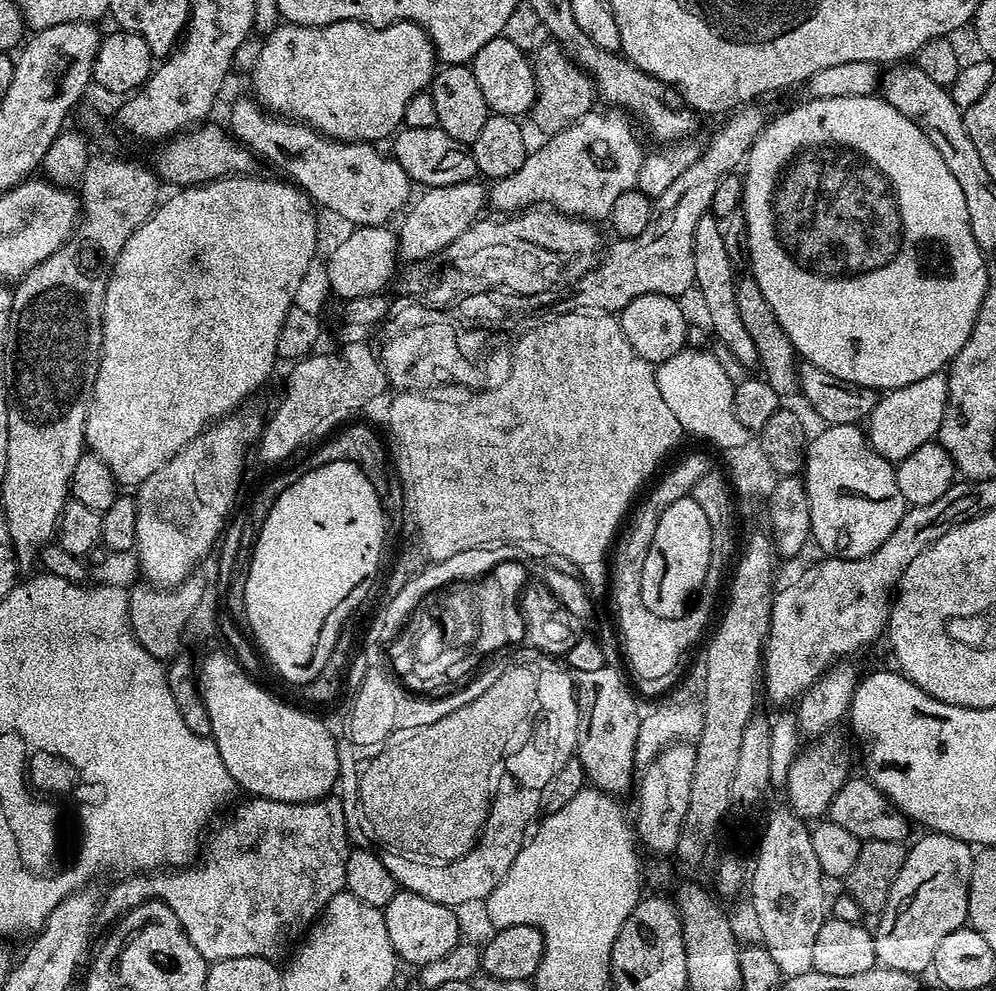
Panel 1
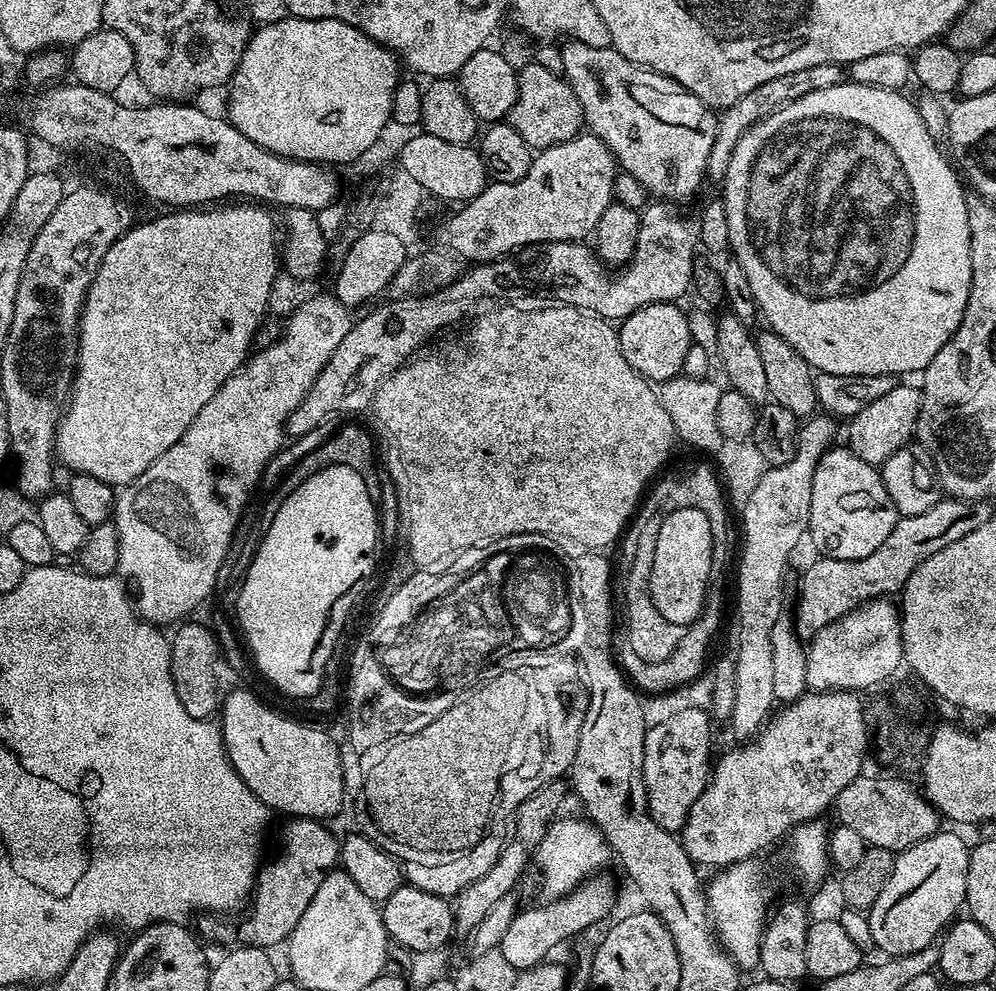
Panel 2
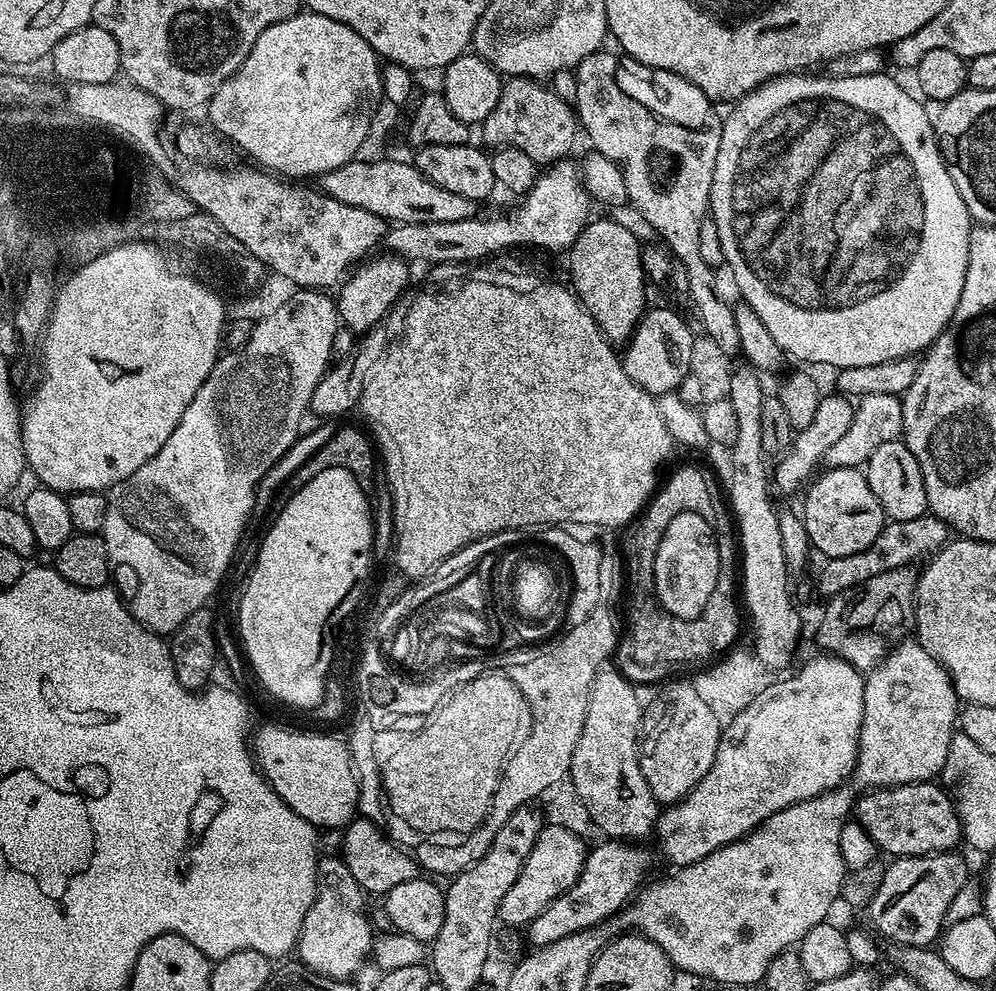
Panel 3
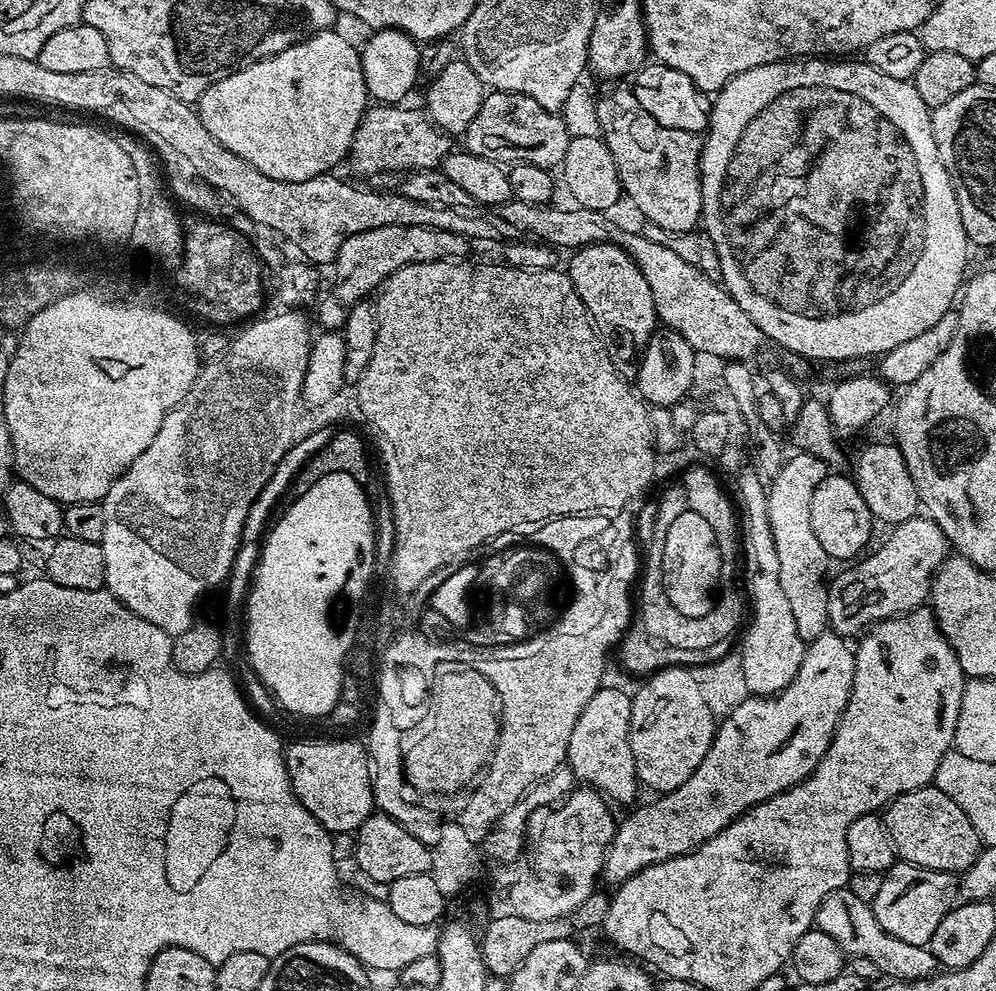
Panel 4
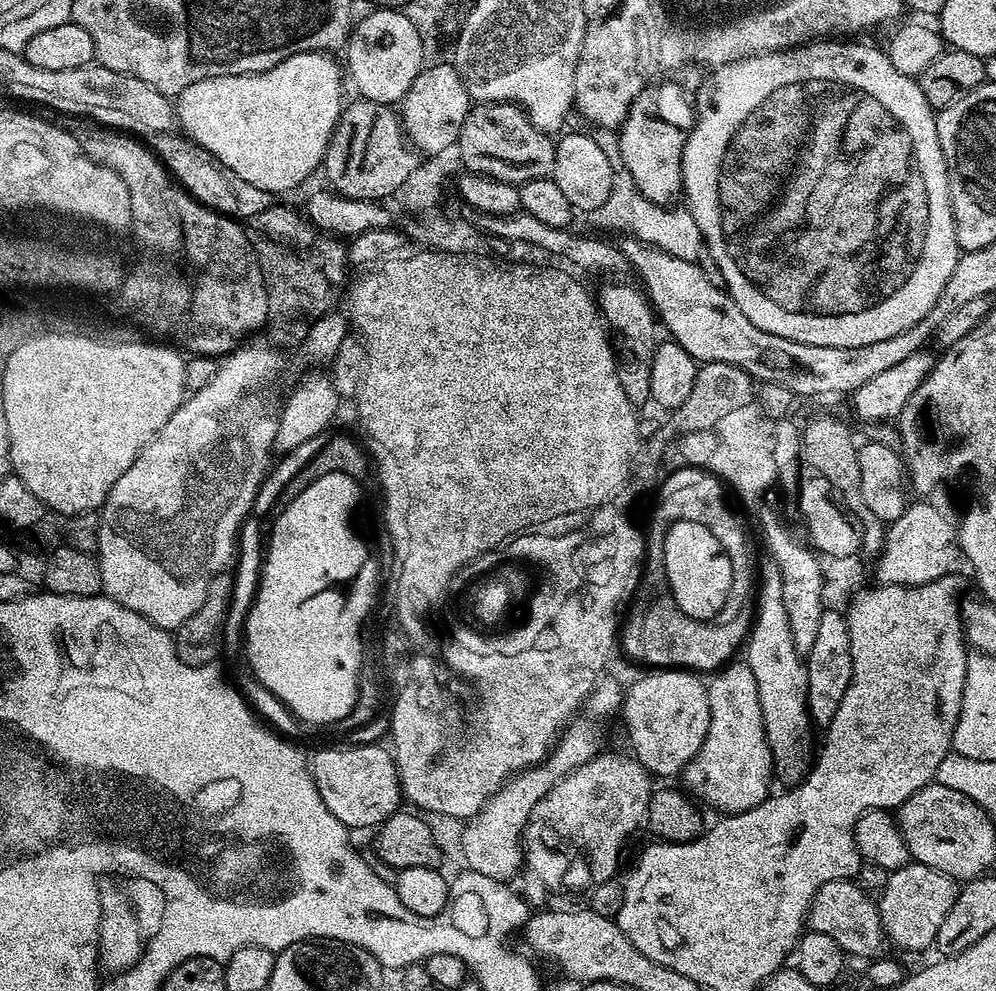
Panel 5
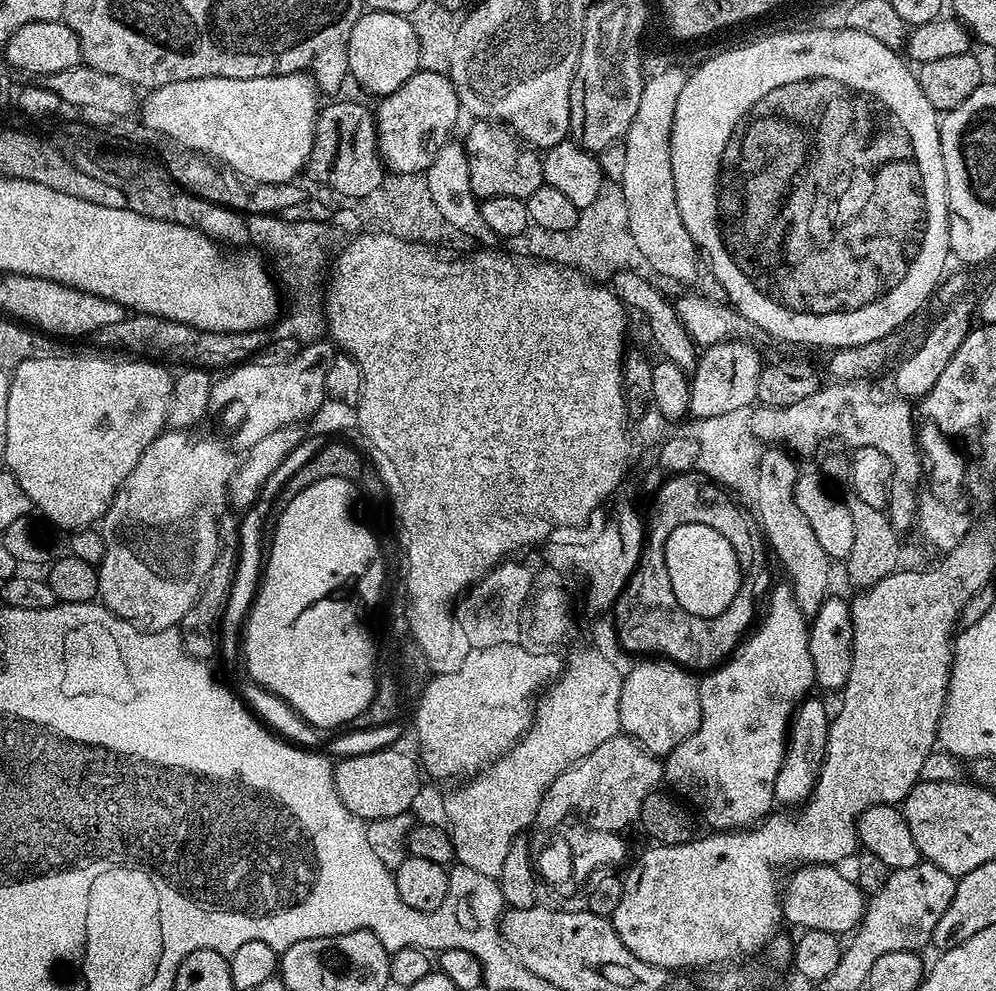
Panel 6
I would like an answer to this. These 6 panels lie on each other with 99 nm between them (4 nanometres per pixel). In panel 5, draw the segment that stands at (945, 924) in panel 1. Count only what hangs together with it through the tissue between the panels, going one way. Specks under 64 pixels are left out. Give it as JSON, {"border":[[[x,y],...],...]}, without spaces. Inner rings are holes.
{"border":[[[910,862],[905,868],[899,868],[898,871],[891,873],[884,891],[878,896],[880,925],[884,928],[885,937],[908,952],[920,952],[923,948],[931,949],[936,943],[938,926],[942,926],[946,914],[950,914],[950,906],[954,906],[957,891],[957,881],[925,864]]]}

